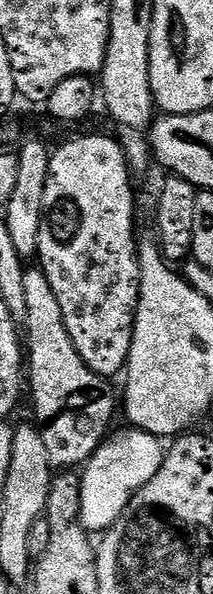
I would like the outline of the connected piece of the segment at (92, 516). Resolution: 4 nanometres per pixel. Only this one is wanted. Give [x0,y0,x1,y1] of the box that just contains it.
[79,427,165,534]

